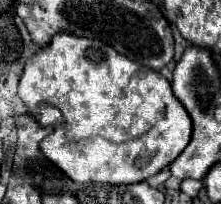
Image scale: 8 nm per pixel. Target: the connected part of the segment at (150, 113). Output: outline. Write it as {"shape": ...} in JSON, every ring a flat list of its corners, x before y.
{"shape":[[59,33,53,37,53,41,39,49,31,59,29,63,25,63,25,69,23,69,23,75,21,75,21,81,19,81,19,97,21,101,25,103,25,107,31,111,31,115,35,117,35,121,41,125,41,127,51,127,51,133,41,141,41,153,51,161,55,163,65,175,69,175,73,181,77,183,105,183,105,185,127,185,127,183,139,183,139,181,145,181,149,179,151,175,159,173,163,167,171,165,177,155,189,145,189,139,191,139,191,119,185,111,185,107,179,103,179,99,173,95,171,91,171,83,161,77,159,73,155,71,145,71,141,69,135,61,119,55,113,47,97,41,97,39,87,39,87,37,75,37,71,33]]}

